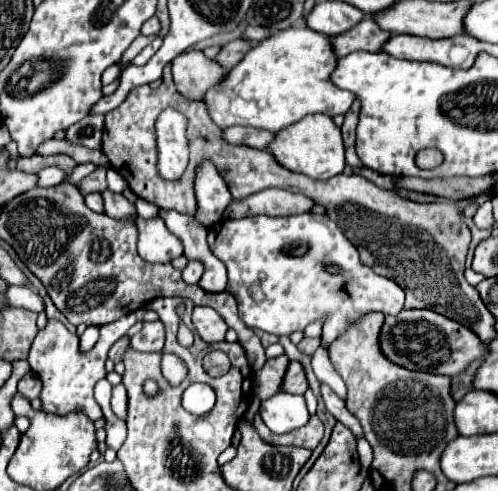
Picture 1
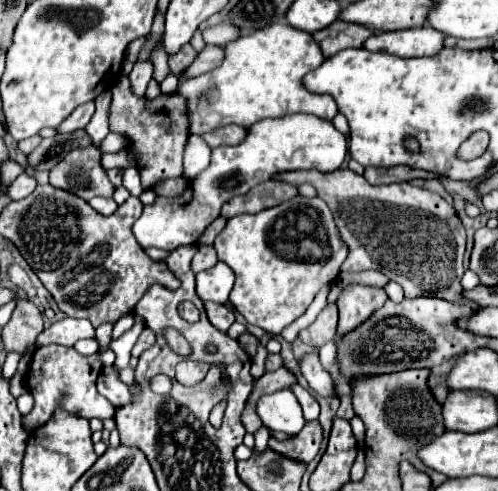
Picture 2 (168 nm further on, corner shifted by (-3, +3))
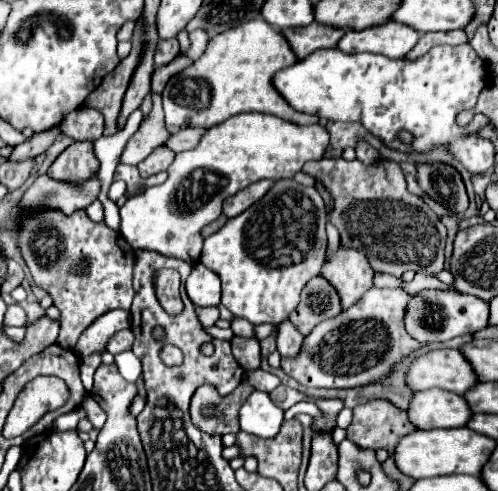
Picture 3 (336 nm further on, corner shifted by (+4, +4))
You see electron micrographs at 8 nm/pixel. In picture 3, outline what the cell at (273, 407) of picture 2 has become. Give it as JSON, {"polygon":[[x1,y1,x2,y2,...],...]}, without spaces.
{"polygon":[[252,392,240,408,240,430,260,438,276,436,280,432,282,422,284,410,270,400,268,392]]}

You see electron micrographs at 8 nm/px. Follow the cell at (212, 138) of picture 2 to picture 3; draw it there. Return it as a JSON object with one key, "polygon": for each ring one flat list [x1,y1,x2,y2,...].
{"polygon":[[186,128,186,130,178,132,178,134,172,134,166,144,168,144,168,148,174,150,174,152,192,150,192,148,196,148,196,144,198,144,200,138,204,136,204,132,206,132,206,128]]}

